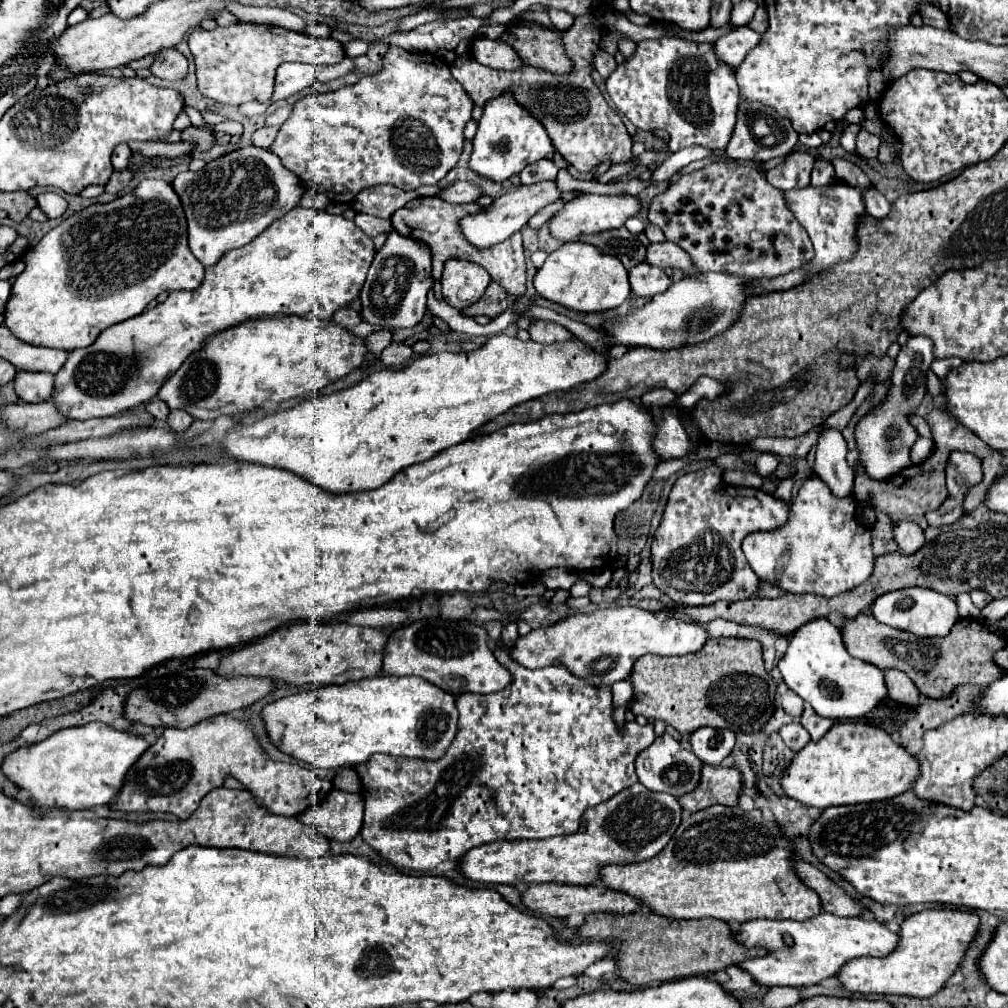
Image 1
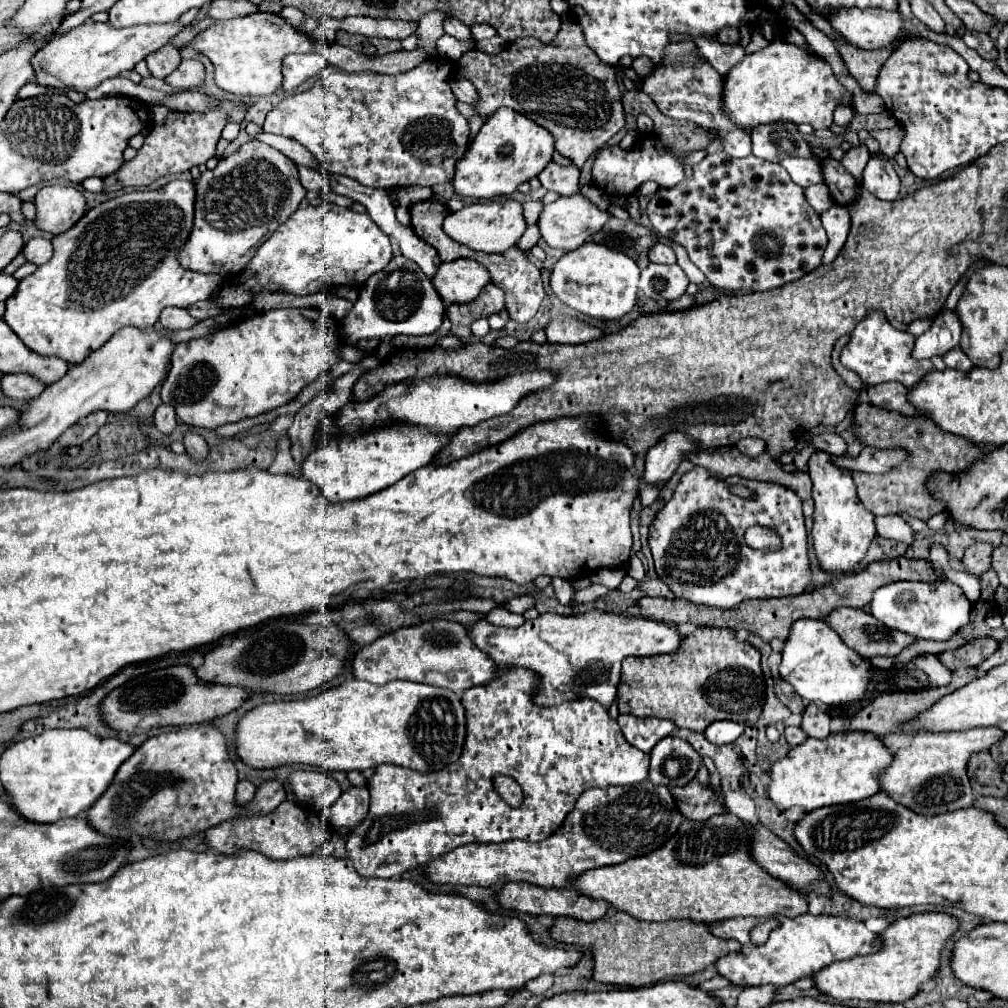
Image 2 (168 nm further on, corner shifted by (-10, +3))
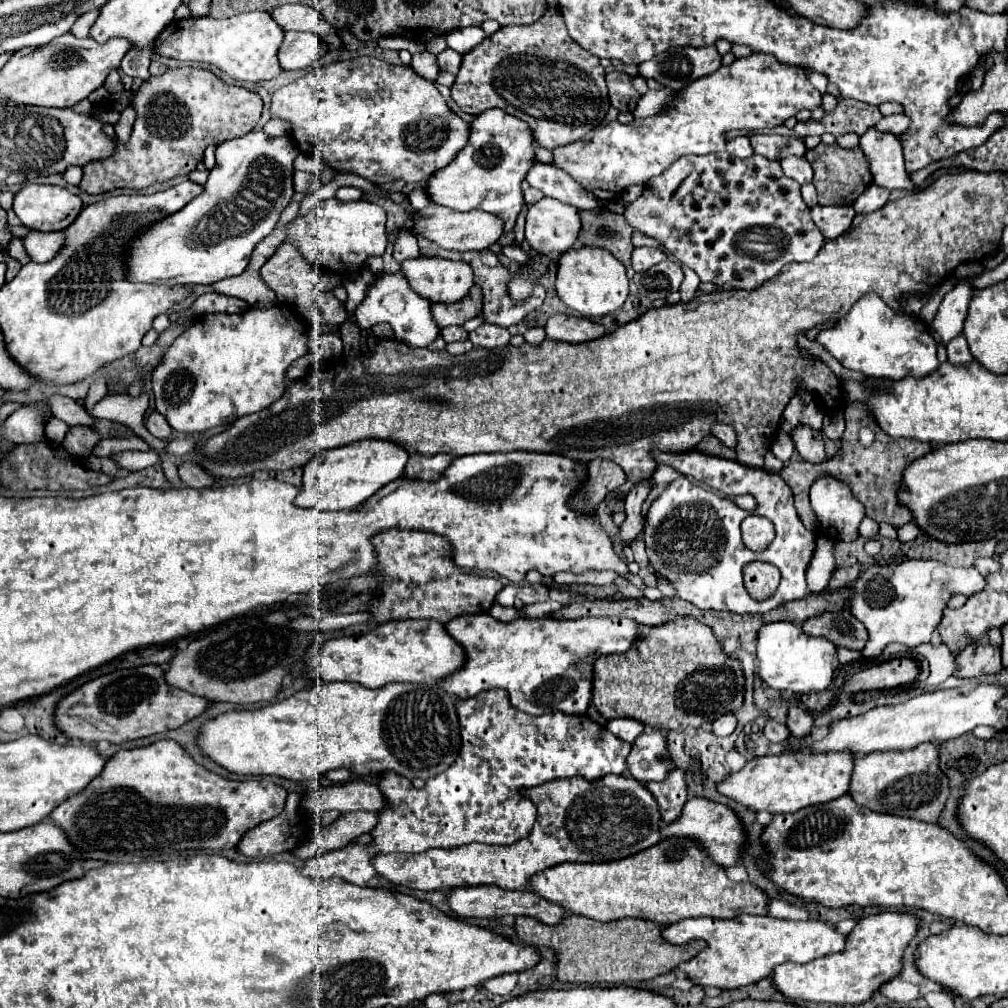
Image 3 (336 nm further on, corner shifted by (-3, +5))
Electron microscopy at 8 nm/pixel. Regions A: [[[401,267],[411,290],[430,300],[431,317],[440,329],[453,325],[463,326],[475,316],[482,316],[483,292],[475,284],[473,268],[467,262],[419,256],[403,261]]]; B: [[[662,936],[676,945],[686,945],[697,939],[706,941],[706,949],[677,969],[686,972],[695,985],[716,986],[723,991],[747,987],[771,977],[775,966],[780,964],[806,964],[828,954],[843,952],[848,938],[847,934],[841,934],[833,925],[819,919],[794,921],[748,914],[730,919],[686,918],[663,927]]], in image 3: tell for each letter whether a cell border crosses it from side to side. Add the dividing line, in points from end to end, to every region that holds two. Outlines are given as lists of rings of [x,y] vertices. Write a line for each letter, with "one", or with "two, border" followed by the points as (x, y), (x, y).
A: two, border (474, 282), (467, 293), (457, 301), (431, 303)
B: one

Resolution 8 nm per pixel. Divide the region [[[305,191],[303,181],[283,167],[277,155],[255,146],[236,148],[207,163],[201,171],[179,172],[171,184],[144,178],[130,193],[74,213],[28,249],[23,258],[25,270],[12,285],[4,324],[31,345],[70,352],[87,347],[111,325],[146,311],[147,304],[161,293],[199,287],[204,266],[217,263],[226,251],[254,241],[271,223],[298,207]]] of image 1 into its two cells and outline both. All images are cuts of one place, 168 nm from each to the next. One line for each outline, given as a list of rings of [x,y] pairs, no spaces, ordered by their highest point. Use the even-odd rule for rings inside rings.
[[[255,146],[236,148],[207,163],[201,171],[179,172],[170,185],[174,186],[174,191],[182,203],[188,224],[189,248],[203,266],[211,266],[217,263],[226,251],[244,247],[254,241],[271,223],[298,207],[303,193],[307,191],[303,181],[283,167],[277,155],[273,155],[268,149]]]
[[[144,178],[133,191],[117,197],[117,199],[101,204],[96,203],[86,209],[83,209],[80,213],[74,213],[73,216],[65,219],[61,224],[58,224],[44,235],[39,240],[37,245],[33,248],[29,248],[27,254],[23,258],[25,264],[25,270],[15,278],[15,283],[12,285],[11,295],[7,306],[5,307],[5,322],[9,330],[13,335],[16,335],[18,339],[42,347],[51,347],[55,349],[66,349],[66,351],[74,351],[81,347],[87,347],[94,343],[95,339],[99,337],[102,331],[106,331],[111,325],[116,323],[122,323],[127,321],[131,317],[135,317],[146,311],[147,304],[163,292],[172,291],[193,291],[196,287],[199,287],[200,282],[203,281],[204,266],[195,255],[193,255],[188,245],[188,224],[186,222],[184,210],[182,210],[182,203],[179,200],[179,196],[174,191],[174,186],[170,183],[166,183],[160,179]]]

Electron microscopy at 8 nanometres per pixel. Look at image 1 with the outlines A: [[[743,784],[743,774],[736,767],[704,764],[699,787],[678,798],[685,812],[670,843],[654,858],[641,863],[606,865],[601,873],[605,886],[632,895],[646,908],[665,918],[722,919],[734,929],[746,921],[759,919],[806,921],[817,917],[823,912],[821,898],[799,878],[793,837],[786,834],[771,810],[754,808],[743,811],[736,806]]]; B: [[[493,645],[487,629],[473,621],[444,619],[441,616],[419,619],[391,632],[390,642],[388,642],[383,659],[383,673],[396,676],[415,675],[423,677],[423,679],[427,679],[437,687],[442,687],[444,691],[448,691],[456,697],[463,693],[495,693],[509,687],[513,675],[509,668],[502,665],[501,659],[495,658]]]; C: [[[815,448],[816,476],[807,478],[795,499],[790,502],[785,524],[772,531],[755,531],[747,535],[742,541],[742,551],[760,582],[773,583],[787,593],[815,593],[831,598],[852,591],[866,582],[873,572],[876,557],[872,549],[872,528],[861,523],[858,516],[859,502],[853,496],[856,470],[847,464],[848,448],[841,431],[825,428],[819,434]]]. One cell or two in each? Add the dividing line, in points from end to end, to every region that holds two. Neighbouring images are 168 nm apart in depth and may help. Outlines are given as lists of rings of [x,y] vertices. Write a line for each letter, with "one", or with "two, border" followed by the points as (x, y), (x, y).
A: two, border (736, 806), (715, 803), (693, 812), (685, 811)
B: one
C: two, border (816, 476), (837, 497), (852, 496)

